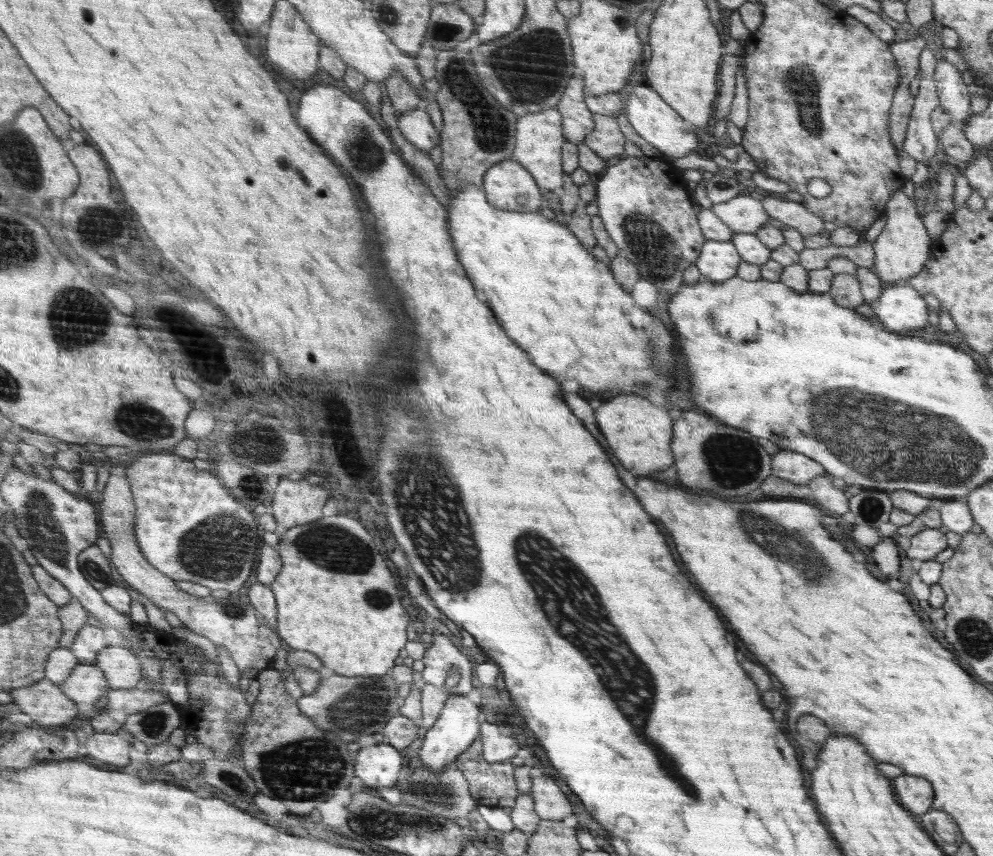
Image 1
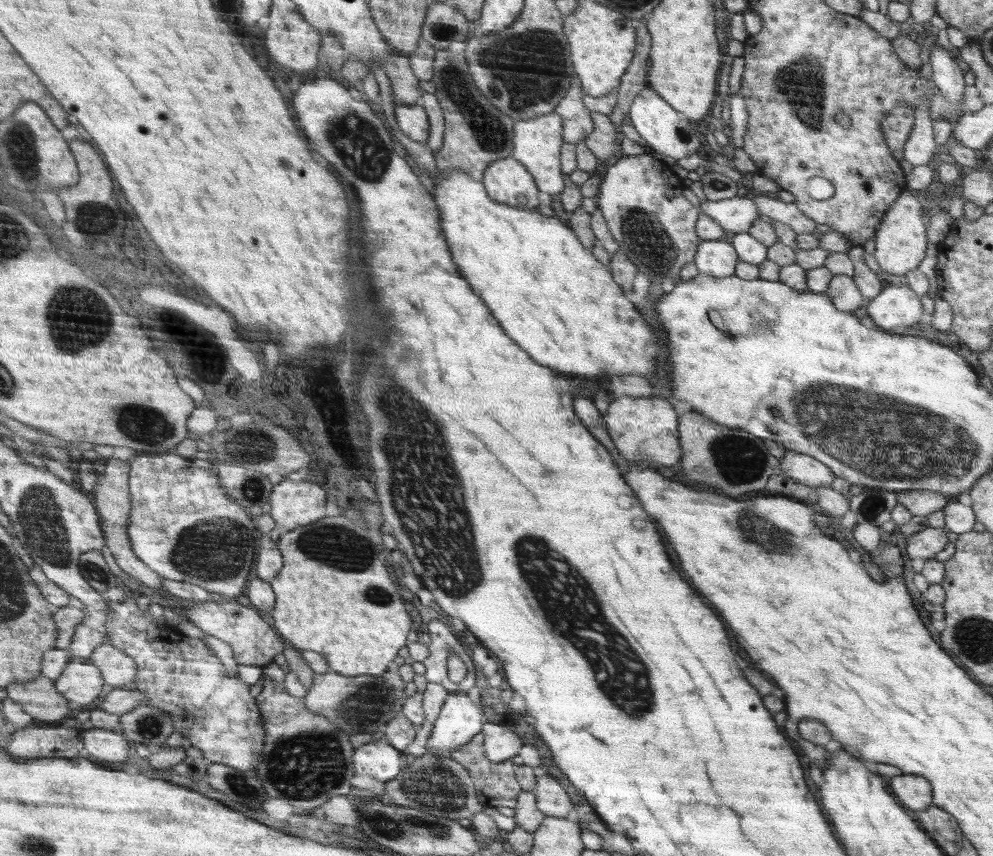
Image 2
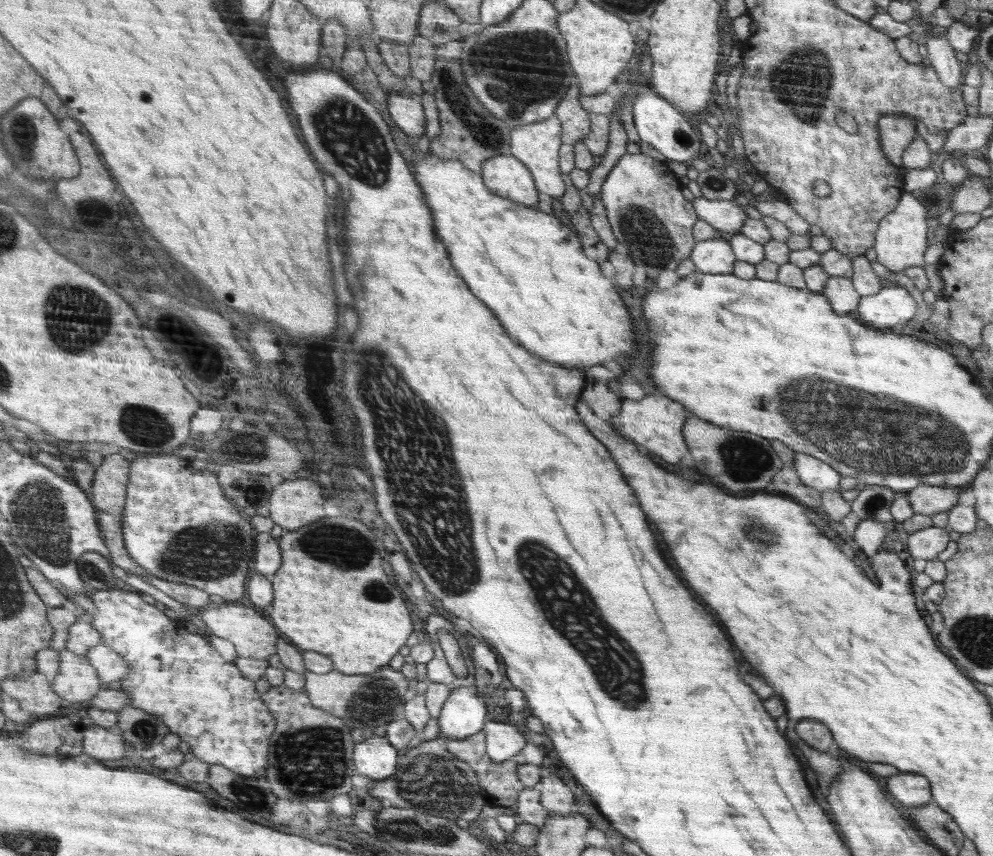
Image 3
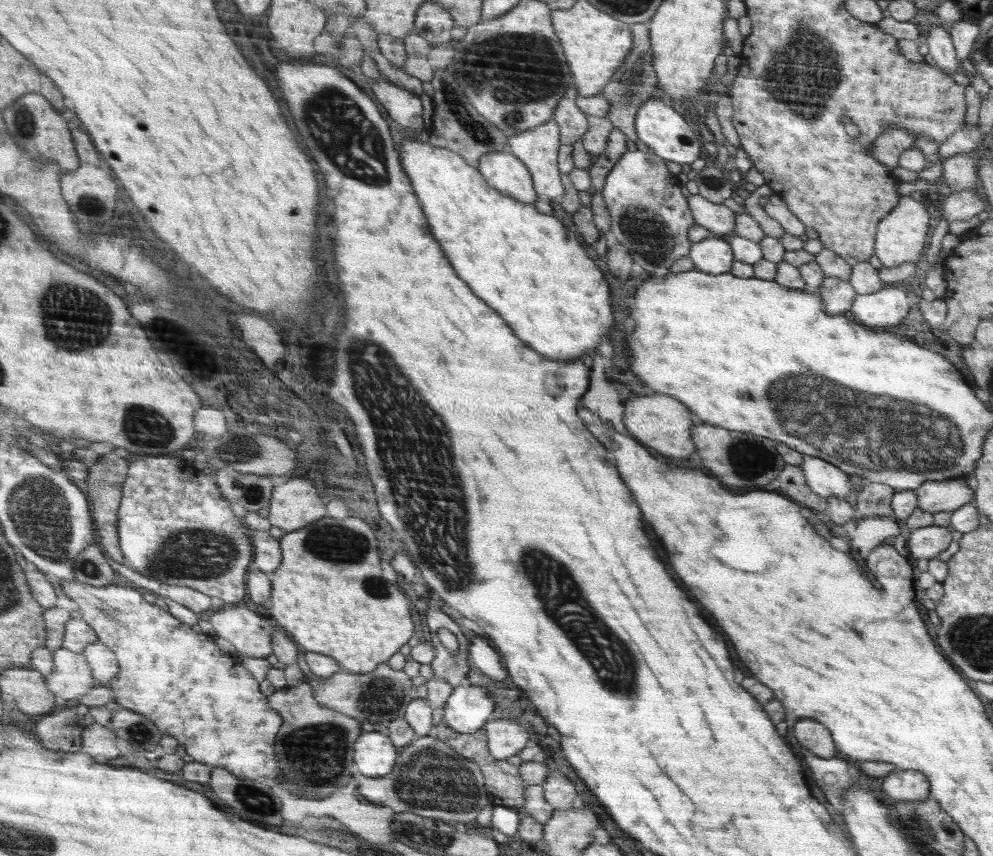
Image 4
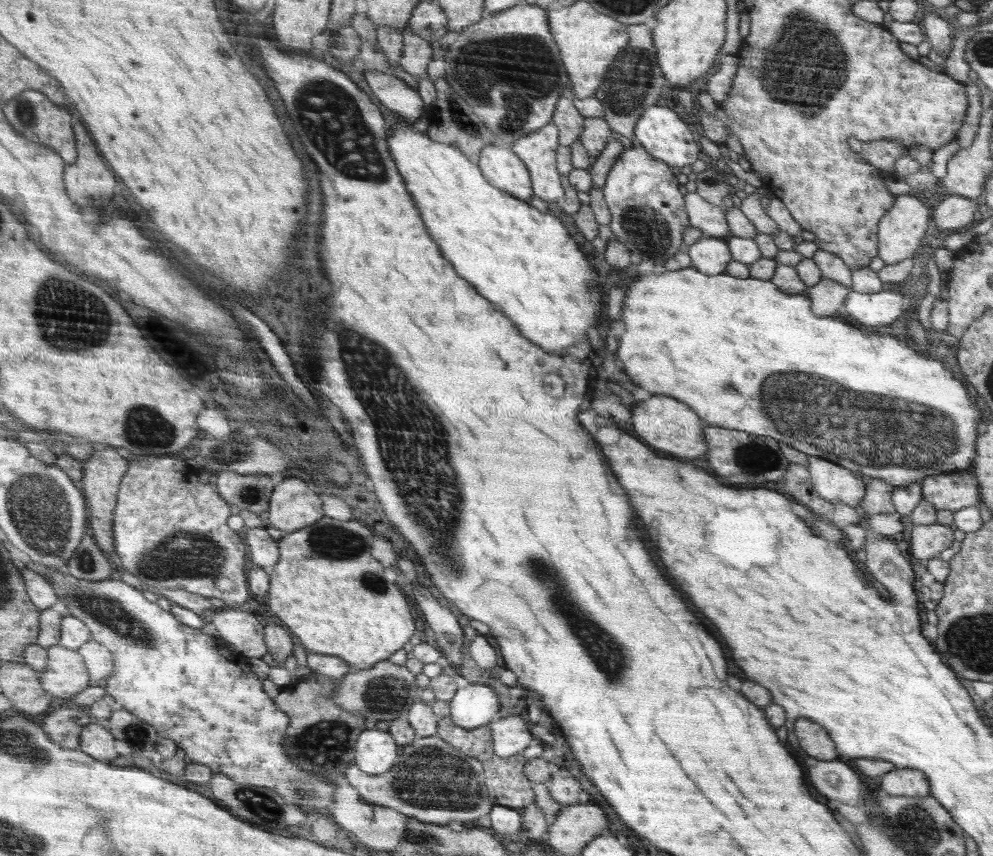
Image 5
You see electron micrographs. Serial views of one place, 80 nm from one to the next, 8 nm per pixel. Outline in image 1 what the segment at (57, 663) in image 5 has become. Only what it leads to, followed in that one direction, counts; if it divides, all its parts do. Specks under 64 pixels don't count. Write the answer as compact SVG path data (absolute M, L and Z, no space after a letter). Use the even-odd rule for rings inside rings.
M80 663L77 667L61 684L61 689L78 703L101 706L107 702L113 687L106 672L92 663Z

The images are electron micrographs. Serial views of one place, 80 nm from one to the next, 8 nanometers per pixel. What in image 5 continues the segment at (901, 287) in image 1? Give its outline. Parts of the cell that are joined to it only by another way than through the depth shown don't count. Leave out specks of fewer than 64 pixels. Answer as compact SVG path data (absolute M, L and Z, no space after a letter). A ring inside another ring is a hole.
M884 288L880 292L859 293L850 291L842 308L850 318L863 326L892 324L905 306L904 296L898 290Z

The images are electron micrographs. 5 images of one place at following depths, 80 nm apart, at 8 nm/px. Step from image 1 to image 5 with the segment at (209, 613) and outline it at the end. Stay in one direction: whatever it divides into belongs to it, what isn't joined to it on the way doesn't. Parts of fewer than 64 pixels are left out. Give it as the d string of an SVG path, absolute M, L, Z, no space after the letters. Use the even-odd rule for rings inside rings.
M116 448L93 451L91 457L85 463L85 477L82 482L86 489L87 500L89 501L89 515L91 533L99 542L103 550L117 553L116 541L116 510L120 501L122 481L125 480L126 472L130 468L130 462L120 456ZM222 608L210 620L220 633L220 640L233 645L236 652L252 658L262 659L269 652L264 638L264 626L248 612L234 608Z

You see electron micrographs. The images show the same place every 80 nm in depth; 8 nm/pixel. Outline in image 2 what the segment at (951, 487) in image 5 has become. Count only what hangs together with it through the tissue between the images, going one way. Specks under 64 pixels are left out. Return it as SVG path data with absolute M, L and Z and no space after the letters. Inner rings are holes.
M933 490L898 491L897 502L903 504L913 516L928 516L937 510L943 510L953 499L950 495Z

